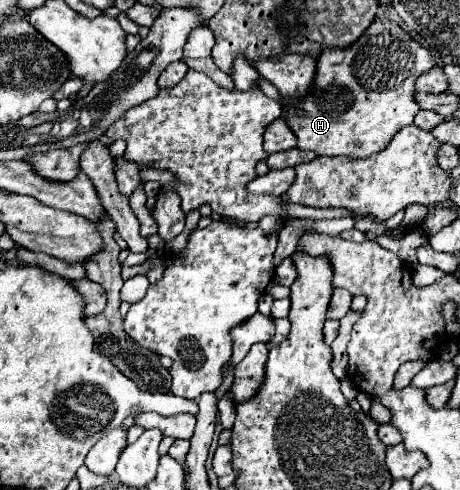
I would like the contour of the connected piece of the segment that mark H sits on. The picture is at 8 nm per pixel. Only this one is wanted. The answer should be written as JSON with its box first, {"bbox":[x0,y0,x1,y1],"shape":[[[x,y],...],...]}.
{"bbox":[280,17,436,157],"shape":[[[376,17],[376,21],[364,31],[364,37],[350,45],[348,49],[324,49],[316,63],[316,77],[312,83],[310,93],[302,99],[294,97],[280,97],[284,107],[294,107],[298,111],[284,111],[284,119],[292,133],[298,139],[300,151],[313,151],[318,156],[344,155],[344,157],[370,157],[378,153],[392,141],[392,137],[412,125],[420,105],[416,103],[416,79],[430,71],[436,65],[432,53],[414,41],[398,23],[390,21],[388,17]]]}

